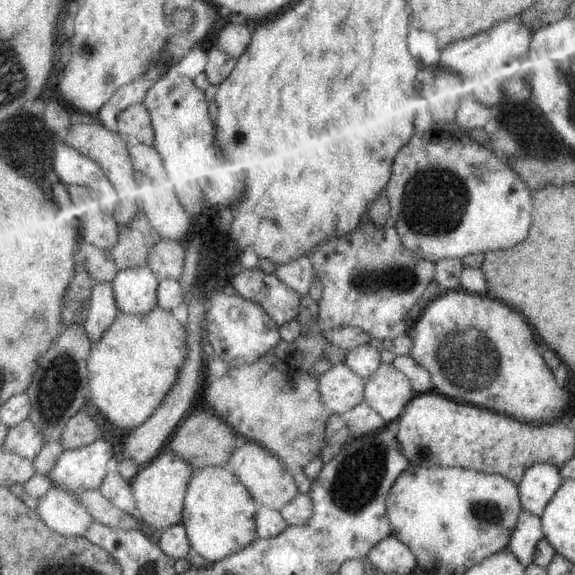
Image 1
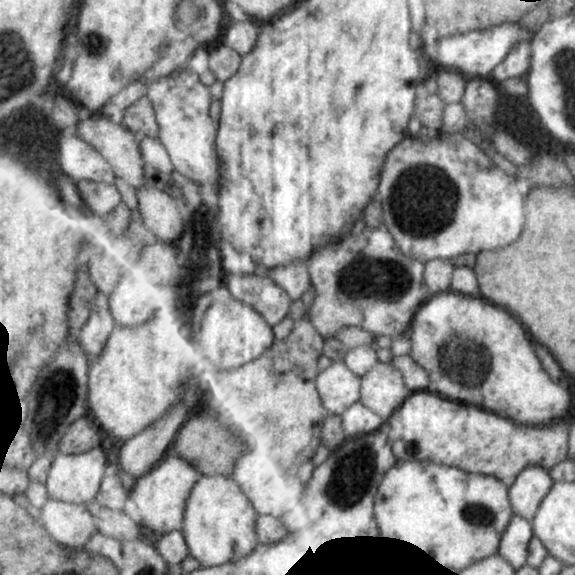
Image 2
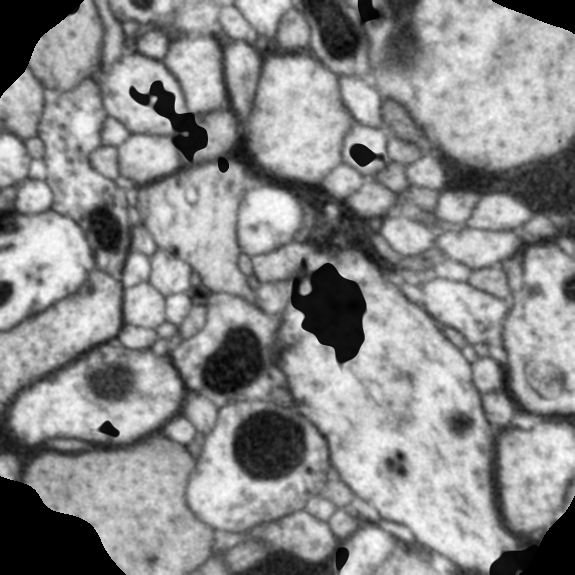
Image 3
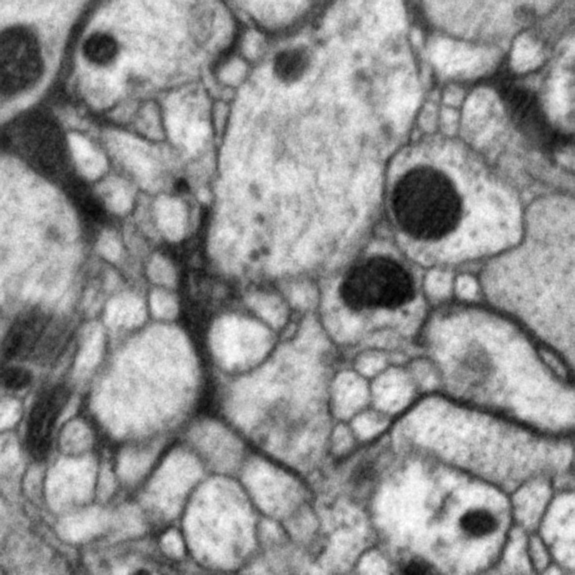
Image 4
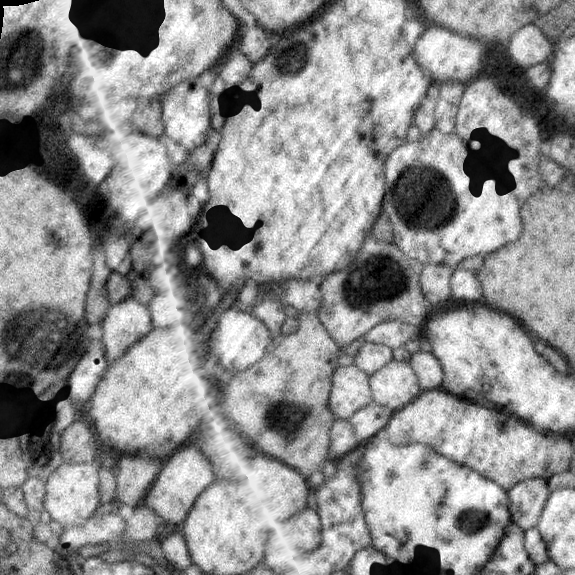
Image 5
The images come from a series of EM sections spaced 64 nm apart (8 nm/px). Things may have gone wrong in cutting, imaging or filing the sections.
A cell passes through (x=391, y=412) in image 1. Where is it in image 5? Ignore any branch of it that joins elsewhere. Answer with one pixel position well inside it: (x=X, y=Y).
(x=394, y=385)

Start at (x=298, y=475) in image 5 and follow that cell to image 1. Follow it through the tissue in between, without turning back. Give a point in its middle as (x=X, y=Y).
(x=267, y=478)

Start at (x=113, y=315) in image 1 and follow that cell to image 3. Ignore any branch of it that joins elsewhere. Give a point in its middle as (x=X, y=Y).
(x=363, y=104)

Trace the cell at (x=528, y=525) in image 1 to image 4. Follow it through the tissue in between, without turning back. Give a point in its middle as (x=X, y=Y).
(x=515, y=561)

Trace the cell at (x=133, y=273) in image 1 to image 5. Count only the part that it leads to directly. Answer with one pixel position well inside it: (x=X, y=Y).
(x=128, y=322)

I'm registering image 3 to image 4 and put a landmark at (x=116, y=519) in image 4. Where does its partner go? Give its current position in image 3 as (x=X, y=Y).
(x=203, y=13)

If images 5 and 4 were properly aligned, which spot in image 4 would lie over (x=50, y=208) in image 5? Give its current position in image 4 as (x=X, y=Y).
(x=48, y=203)

